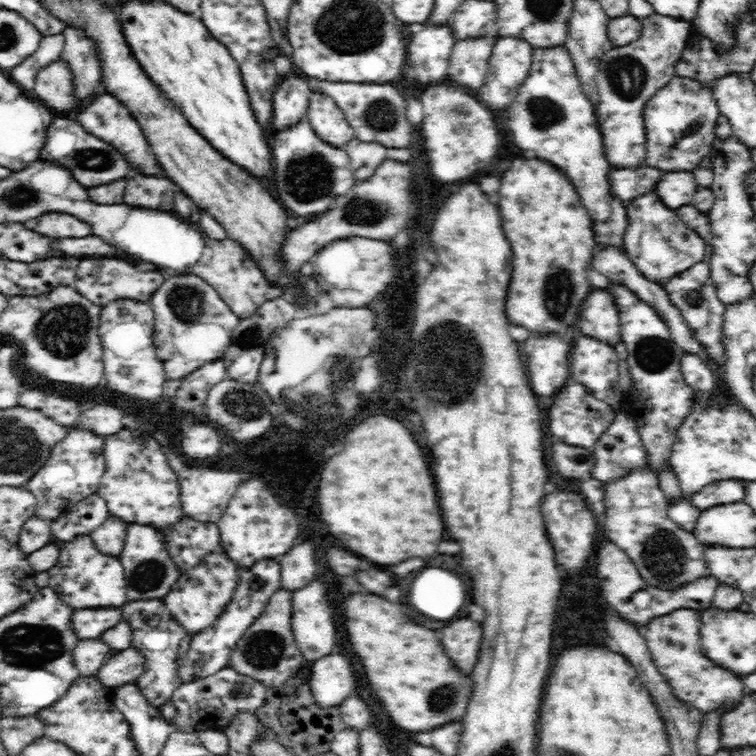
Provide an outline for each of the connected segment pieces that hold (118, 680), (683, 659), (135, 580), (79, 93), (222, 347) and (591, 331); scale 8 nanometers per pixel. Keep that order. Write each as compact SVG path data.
M128 648L115 651L94 674L106 688L120 688L133 684L142 670L143 658L137 650Z
M679 608L670 614L651 618L641 633L647 651L680 700L688 702L702 713L714 710L724 710L728 713L746 696L745 682L743 677L728 669L720 668L704 656L700 648L700 626L700 610Z
M128 523L126 540L124 540L119 560L124 569L126 596L130 602L161 599L181 575L176 565L168 559L160 537L154 527Z
M65 27L65 46L60 58L68 63L73 76L73 96L77 100L101 92L102 69L96 58L94 43L80 28Z
M174 276L168 278L157 288L149 300L152 307L155 326L153 328L153 343L156 345L156 354L163 364L166 376L176 380L196 372L196 369L208 364L218 357L222 357L228 345L232 342L232 332L239 324L239 318L216 293L215 288L198 276Z
M602 288L592 290L583 300L580 311L580 332L594 340L612 345L621 342L621 326L613 294Z

